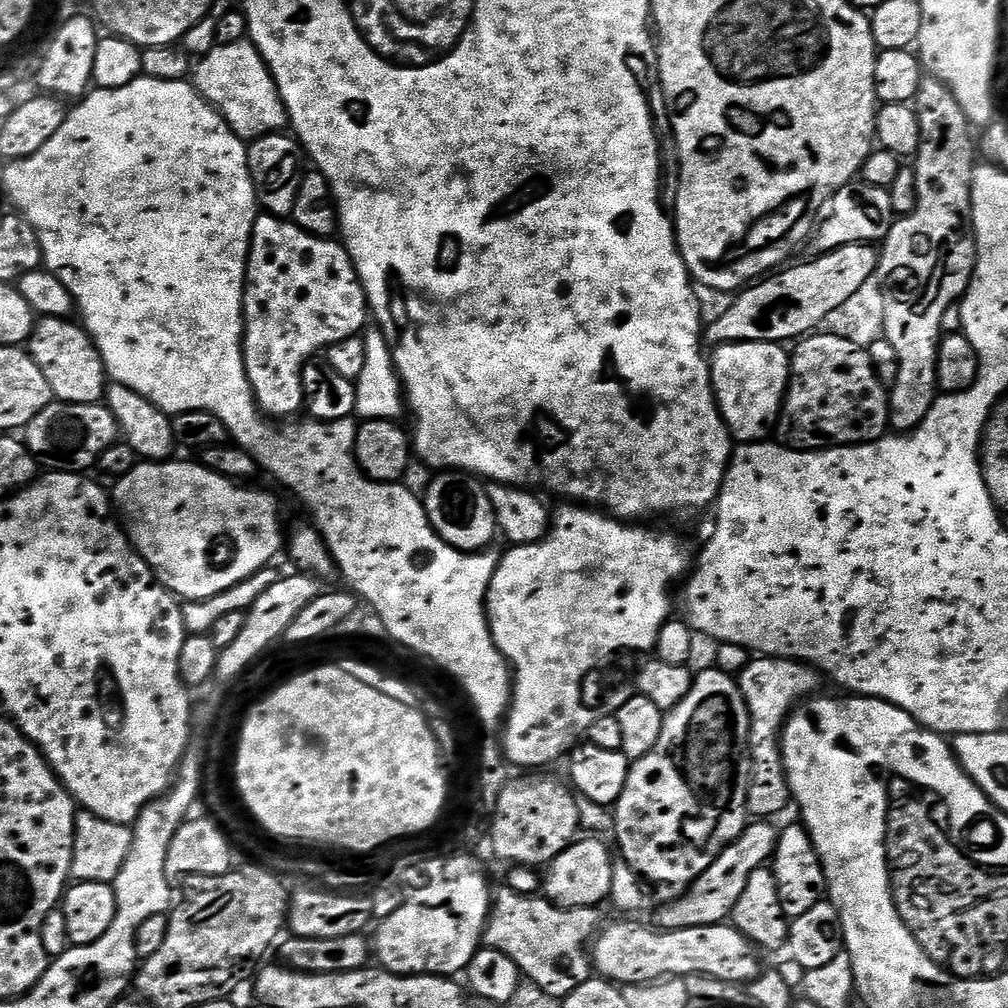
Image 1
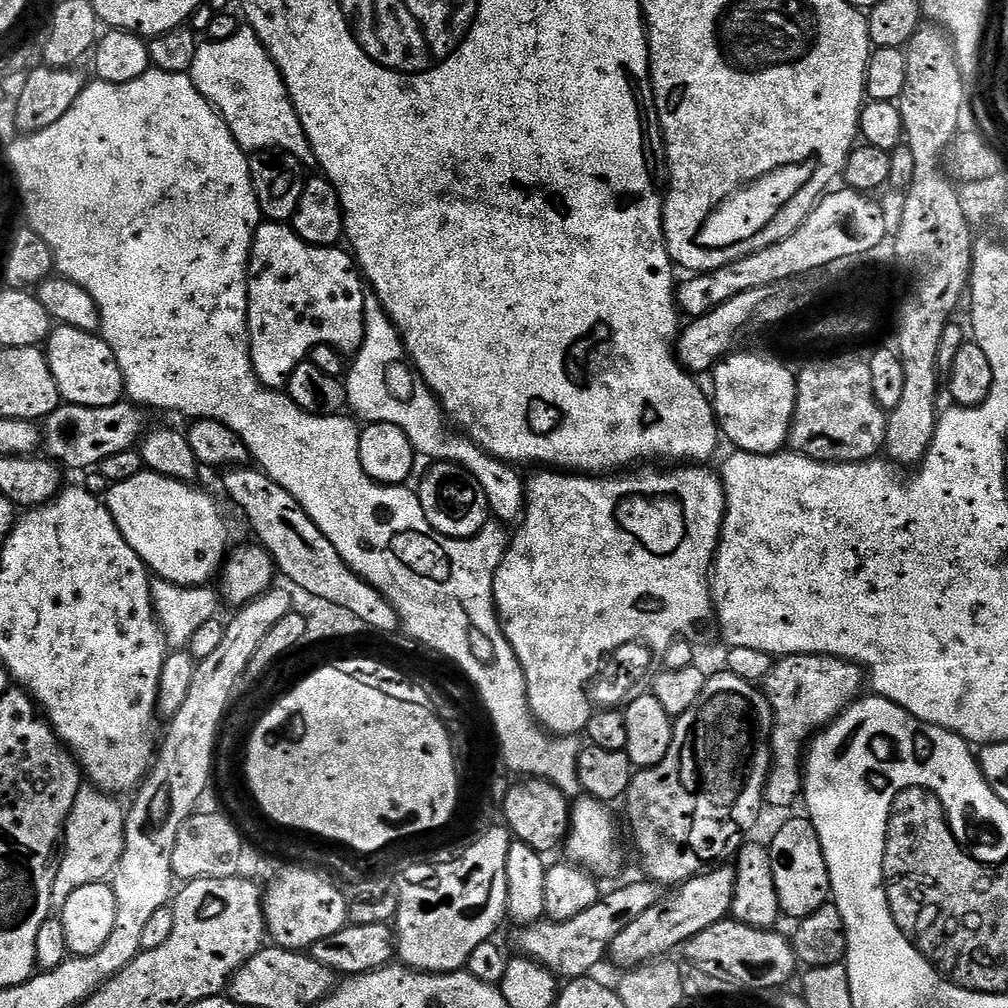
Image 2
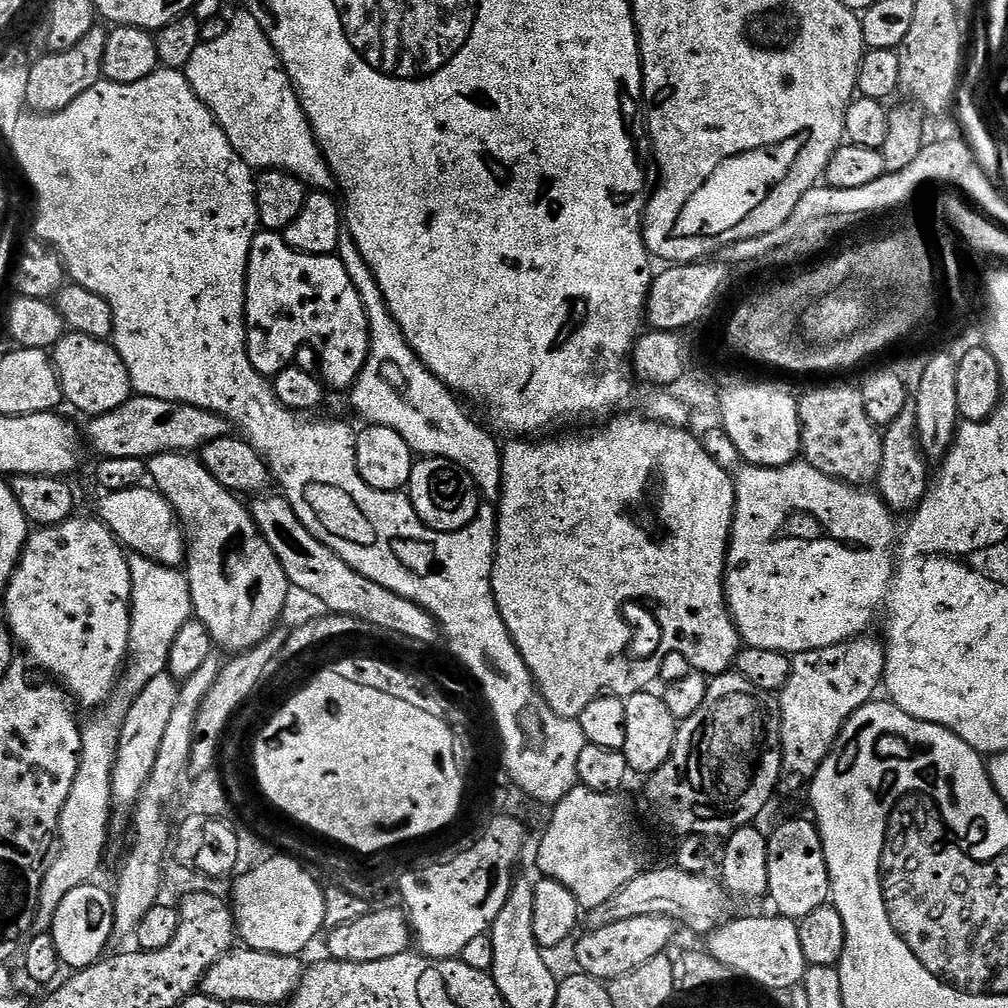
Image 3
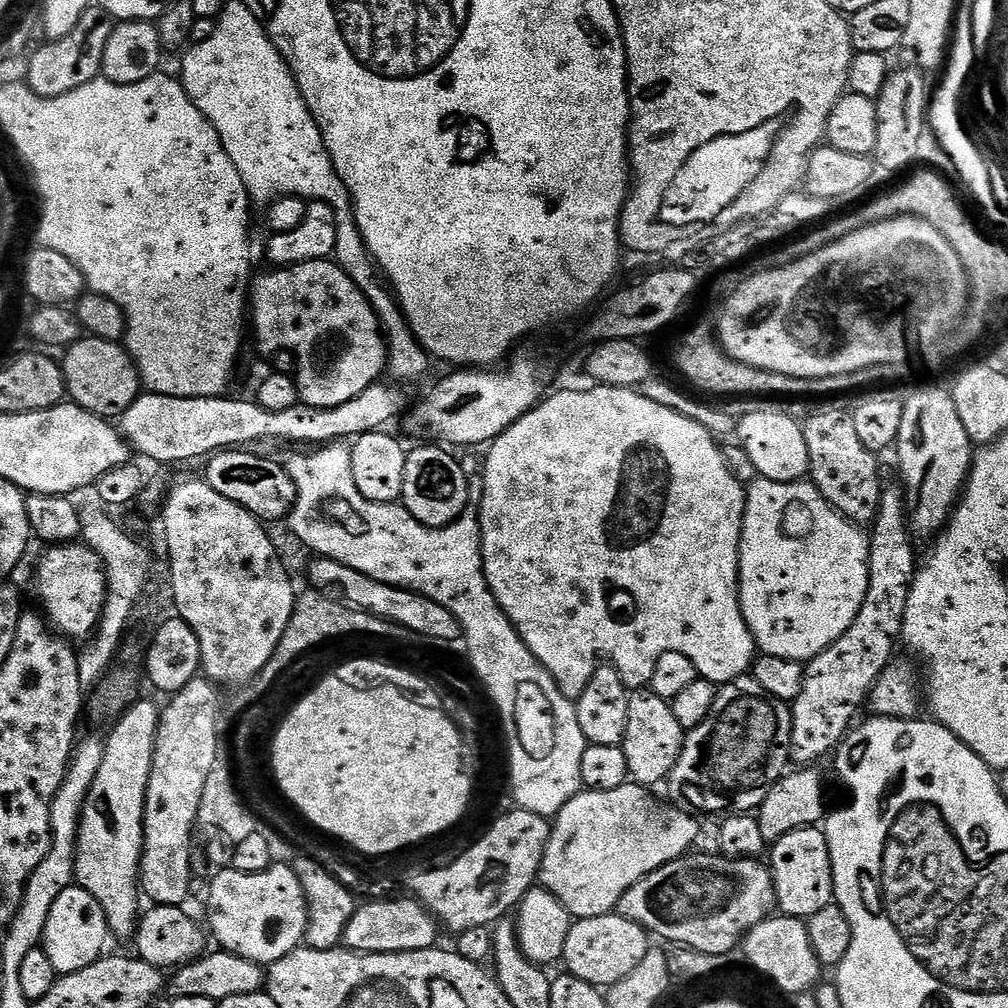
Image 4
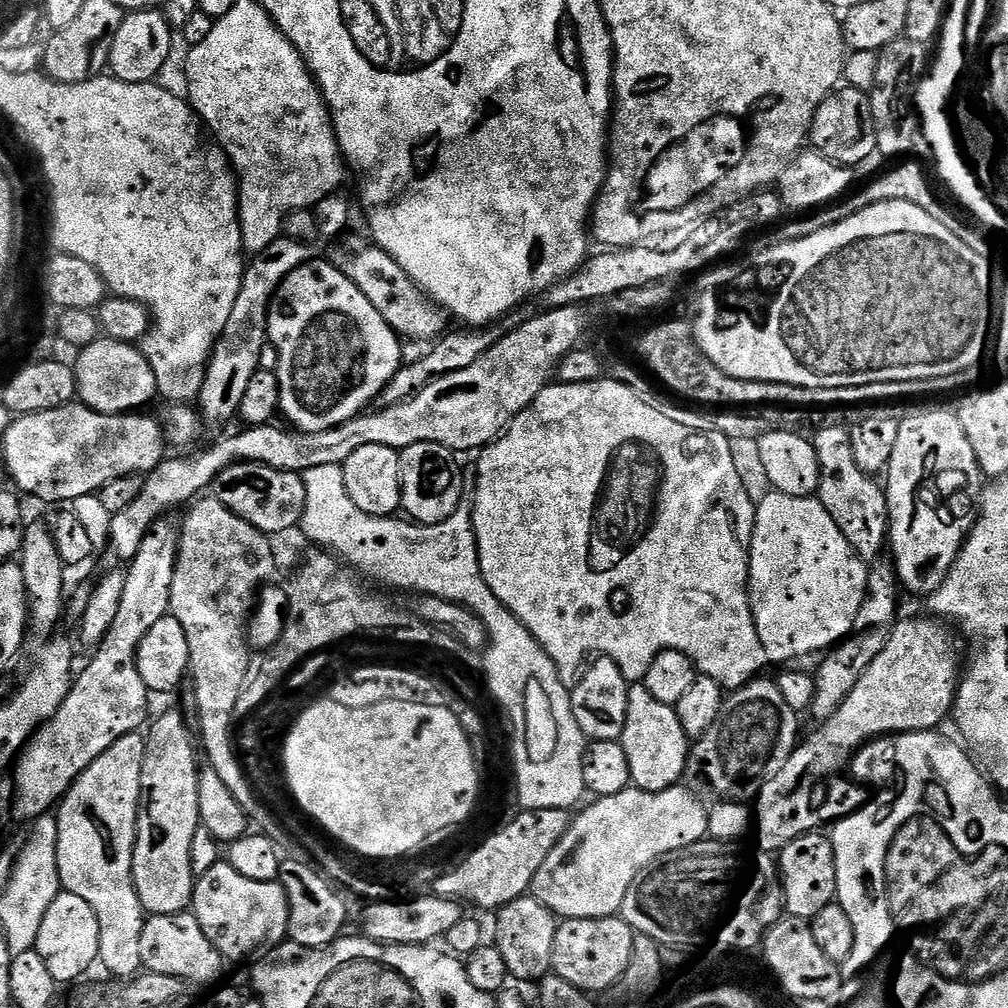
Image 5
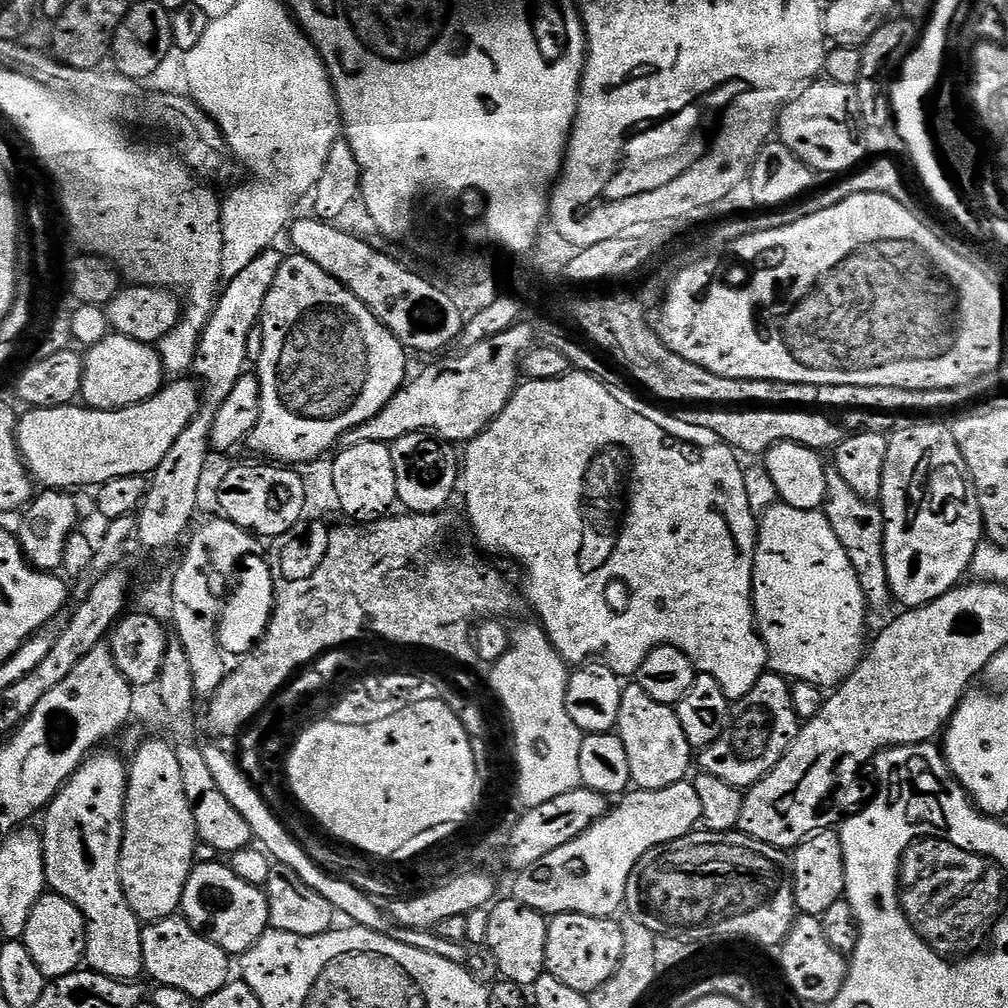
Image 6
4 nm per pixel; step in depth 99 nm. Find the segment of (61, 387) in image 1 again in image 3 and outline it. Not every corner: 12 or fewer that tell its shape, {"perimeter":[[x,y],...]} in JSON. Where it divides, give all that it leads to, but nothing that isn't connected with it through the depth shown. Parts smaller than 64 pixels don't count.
{"perimeter":[[68,330],[50,355],[85,417],[134,395],[108,340]]}

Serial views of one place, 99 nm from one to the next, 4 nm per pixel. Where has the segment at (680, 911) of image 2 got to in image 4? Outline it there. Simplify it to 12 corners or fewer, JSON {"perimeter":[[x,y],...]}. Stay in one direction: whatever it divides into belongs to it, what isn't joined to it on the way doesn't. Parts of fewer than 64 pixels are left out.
{"perimeter":[[625,916],[577,919],[567,975],[607,990],[646,958],[648,929]]}

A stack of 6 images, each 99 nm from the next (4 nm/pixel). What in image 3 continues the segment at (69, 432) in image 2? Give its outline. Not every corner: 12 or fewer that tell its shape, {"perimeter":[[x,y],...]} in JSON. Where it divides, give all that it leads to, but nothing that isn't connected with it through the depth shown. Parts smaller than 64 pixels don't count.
{"perimeter":[[135,394],[91,417],[97,457],[195,453],[230,432],[210,410]]}

